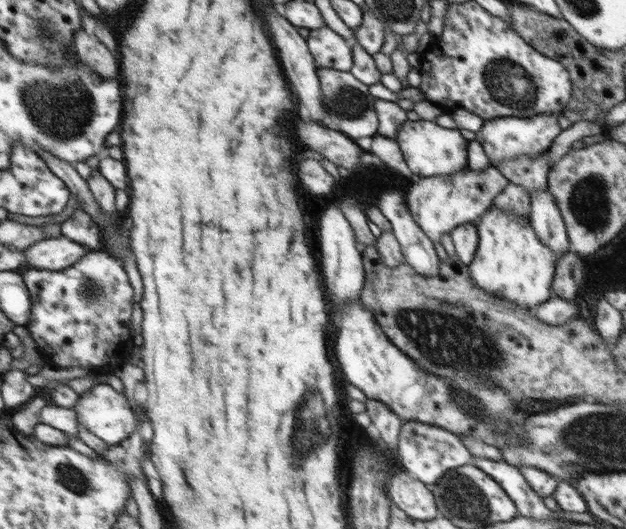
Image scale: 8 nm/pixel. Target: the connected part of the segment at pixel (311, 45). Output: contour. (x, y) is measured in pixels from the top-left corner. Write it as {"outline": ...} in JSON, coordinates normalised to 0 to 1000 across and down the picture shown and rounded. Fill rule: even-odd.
{"outline":[[[524,49],[495,59],[489,85],[506,127],[548,136],[561,132],[565,117],[562,89]]]}

